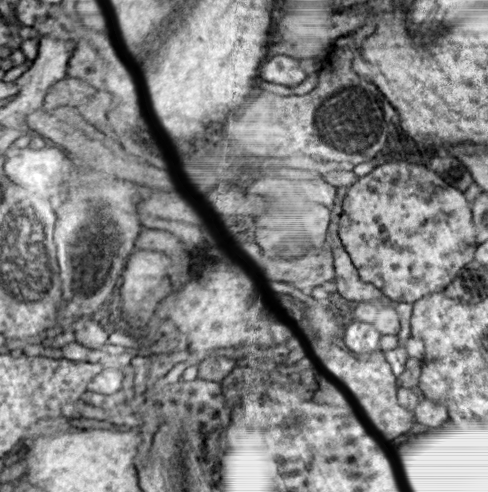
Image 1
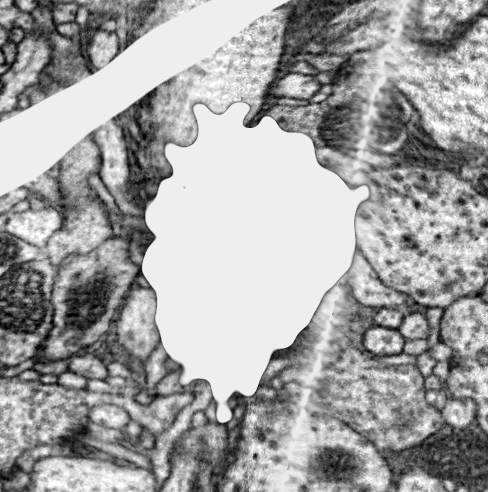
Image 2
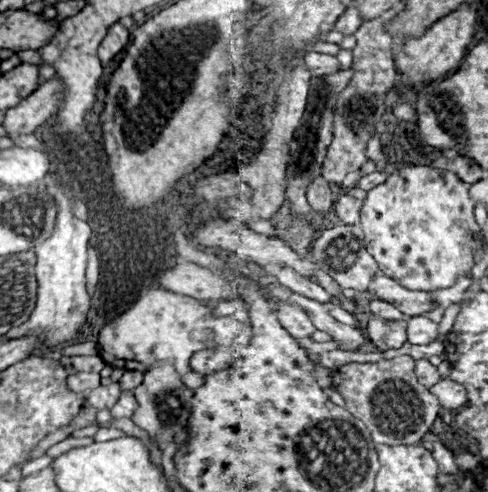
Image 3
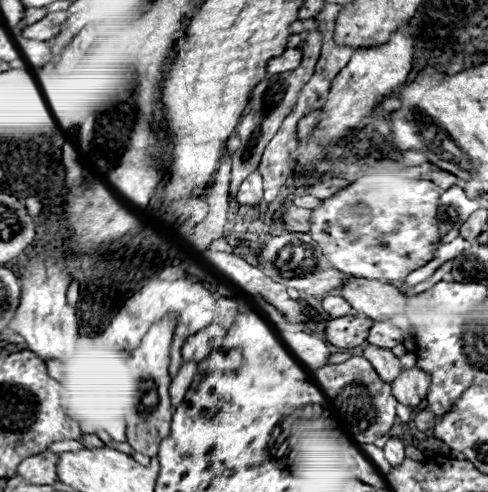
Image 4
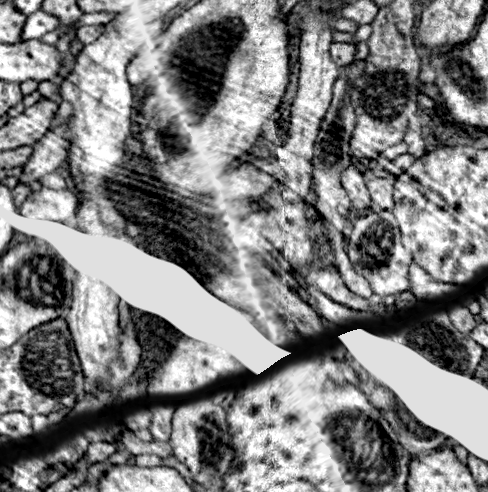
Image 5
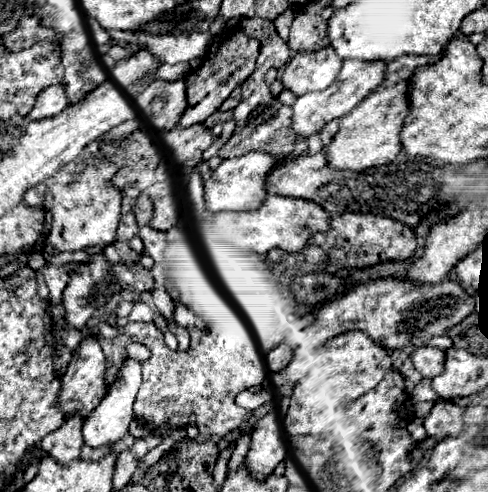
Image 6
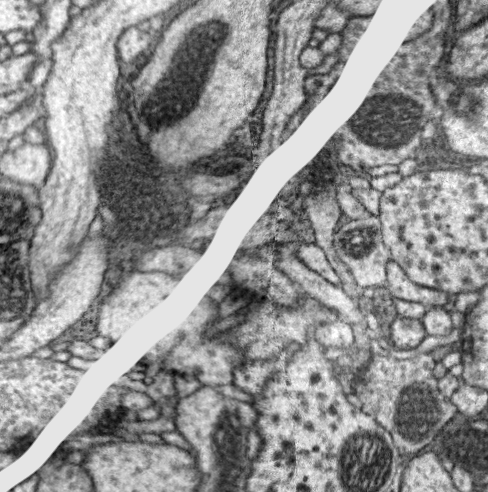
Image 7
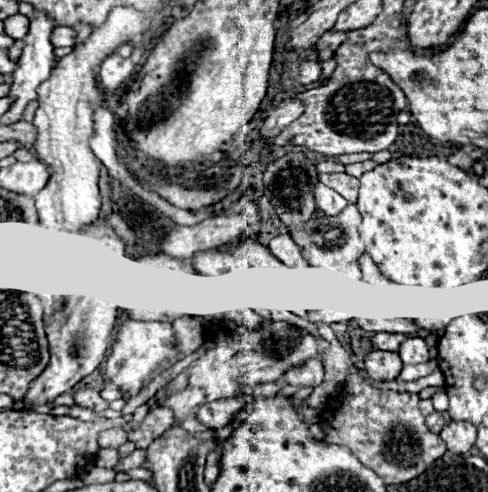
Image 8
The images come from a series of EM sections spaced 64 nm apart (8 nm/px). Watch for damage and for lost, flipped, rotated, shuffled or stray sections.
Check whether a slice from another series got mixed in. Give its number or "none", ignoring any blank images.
6

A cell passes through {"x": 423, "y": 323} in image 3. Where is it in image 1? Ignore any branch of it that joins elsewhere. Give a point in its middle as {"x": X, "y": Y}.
{"x": 387, "y": 320}

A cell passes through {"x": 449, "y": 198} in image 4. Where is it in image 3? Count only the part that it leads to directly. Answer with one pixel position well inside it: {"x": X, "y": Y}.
{"x": 487, "y": 191}

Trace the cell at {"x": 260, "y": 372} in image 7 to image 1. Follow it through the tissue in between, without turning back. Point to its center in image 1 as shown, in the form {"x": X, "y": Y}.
{"x": 213, "y": 370}

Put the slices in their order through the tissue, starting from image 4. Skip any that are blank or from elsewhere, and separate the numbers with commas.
4, 3, 5, 7, 8, 2, 1

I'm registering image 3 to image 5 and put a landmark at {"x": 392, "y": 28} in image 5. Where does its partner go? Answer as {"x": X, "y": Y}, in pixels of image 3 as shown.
{"x": 376, "y": 47}

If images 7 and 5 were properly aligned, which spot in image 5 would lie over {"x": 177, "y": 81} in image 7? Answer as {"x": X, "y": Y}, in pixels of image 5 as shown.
{"x": 185, "y": 85}

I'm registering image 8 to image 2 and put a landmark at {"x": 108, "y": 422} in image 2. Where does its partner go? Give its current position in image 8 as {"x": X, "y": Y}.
{"x": 108, "y": 442}

